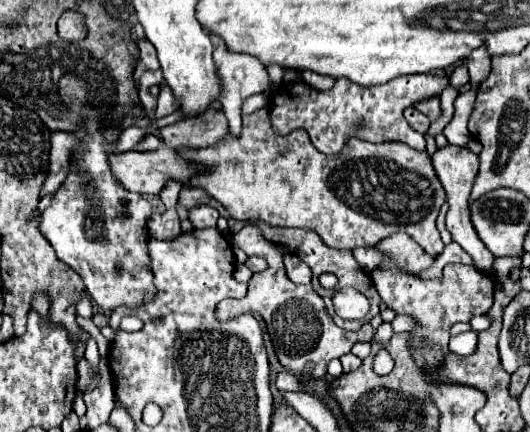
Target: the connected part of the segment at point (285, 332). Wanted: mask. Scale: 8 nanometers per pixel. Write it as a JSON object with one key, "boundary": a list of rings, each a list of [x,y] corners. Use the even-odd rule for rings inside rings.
{"boundary":[[[246,225],[240,233],[232,235],[232,247],[240,248],[248,257],[256,255],[266,259],[268,267],[260,273],[254,273],[248,281],[248,292],[244,299],[224,299],[216,307],[216,319],[218,321],[230,321],[243,313],[256,313],[266,321],[268,335],[272,339],[274,351],[278,355],[278,361],[284,369],[288,369],[294,375],[310,377],[310,379],[322,379],[326,377],[326,367],[332,359],[340,359],[344,353],[352,349],[356,341],[370,341],[374,335],[372,331],[366,331],[364,327],[358,331],[346,331],[340,329],[332,317],[328,315],[322,297],[312,289],[312,285],[296,285],[288,279],[282,255],[270,245],[270,241],[264,239],[260,229],[256,225]]]}

